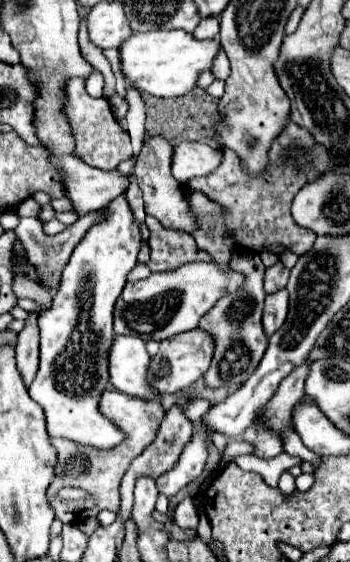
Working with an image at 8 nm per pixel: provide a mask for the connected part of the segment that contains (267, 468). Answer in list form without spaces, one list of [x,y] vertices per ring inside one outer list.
[[[284,453],[284,455],[272,457],[272,459],[258,459],[252,455],[242,455],[242,457],[234,457],[232,463],[236,463],[240,469],[250,469],[250,471],[260,473],[270,487],[276,487],[282,471],[286,471],[286,467],[301,465],[302,461],[298,457]]]

